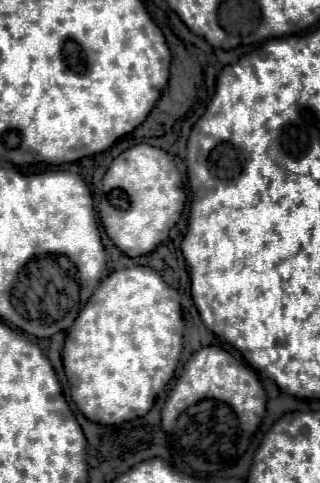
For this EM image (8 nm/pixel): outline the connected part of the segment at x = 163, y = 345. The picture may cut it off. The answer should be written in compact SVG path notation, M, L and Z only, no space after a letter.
M128 267L111 272L66 335L62 361L72 401L86 419L102 425L144 417L176 371L182 335L180 295L154 269Z

